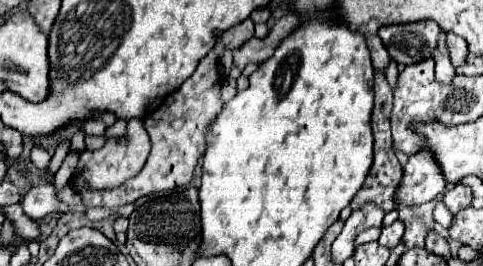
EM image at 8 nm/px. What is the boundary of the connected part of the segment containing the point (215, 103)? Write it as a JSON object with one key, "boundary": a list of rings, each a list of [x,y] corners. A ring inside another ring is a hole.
{"boundary":[[[248,18],[240,22],[238,26],[232,26],[224,32],[218,46],[214,46],[206,58],[198,64],[194,74],[172,94],[168,94],[160,108],[156,108],[152,114],[146,116],[146,130],[150,134],[152,150],[150,156],[142,168],[140,174],[126,180],[118,188],[106,188],[106,190],[88,190],[80,188],[78,196],[84,206],[102,206],[102,208],[120,208],[124,204],[130,204],[138,200],[140,196],[152,194],[152,192],[164,192],[172,188],[186,186],[192,180],[194,168],[198,158],[206,152],[206,134],[218,112],[222,110],[220,102],[220,74],[216,72],[216,60],[222,56],[224,48],[237,49],[254,36],[254,22]]]}

